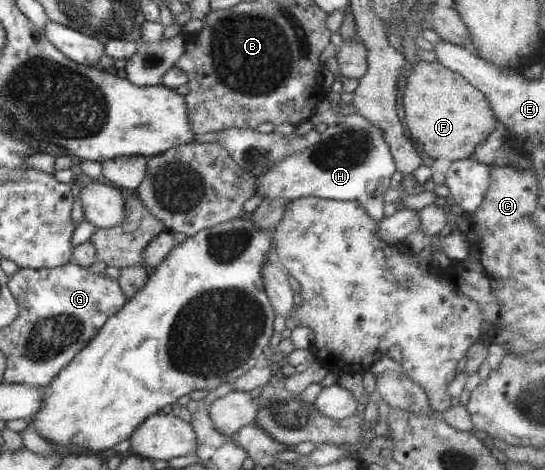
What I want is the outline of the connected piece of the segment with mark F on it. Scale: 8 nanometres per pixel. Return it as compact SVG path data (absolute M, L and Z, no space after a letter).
M419 61L418 63L414 64L412 68L409 69L407 72L408 76L406 76L406 84L404 86L404 92L402 94L402 106L404 108L404 124L408 127L408 130L410 131L410 139L413 143L419 148L419 151L421 154L428 155L429 158L436 159L438 157L447 157L448 160L455 161L455 160L462 160L463 158L466 158L470 156L473 152L473 148L476 145L479 145L492 130L494 130L494 126L496 122L498 121L495 116L493 115L493 112L491 111L491 108L489 107L488 101L485 99L485 96L479 91L476 90L473 86L470 86L466 80L464 80L464 77L461 77L459 74L456 74L455 72L452 72L451 70L448 70L447 68L444 68L438 61Z

